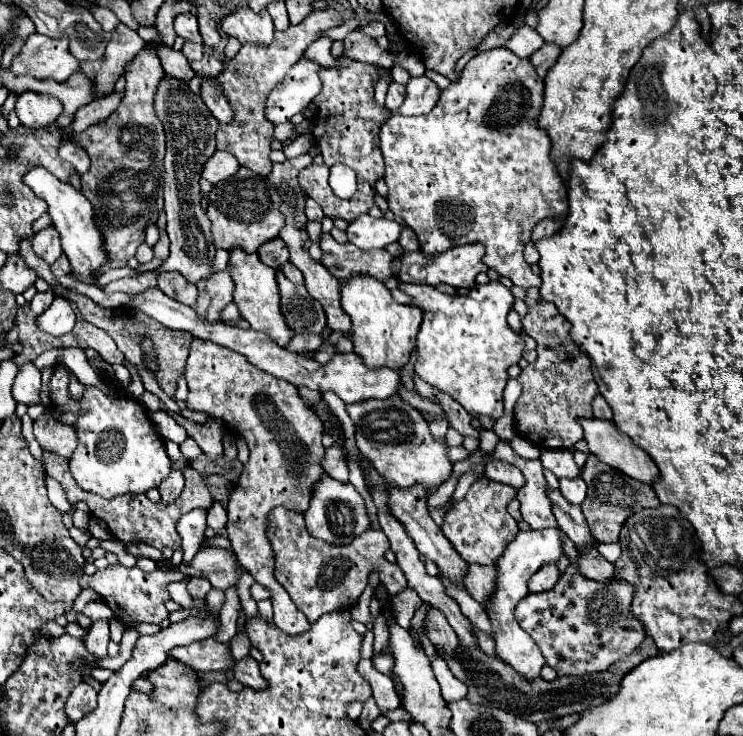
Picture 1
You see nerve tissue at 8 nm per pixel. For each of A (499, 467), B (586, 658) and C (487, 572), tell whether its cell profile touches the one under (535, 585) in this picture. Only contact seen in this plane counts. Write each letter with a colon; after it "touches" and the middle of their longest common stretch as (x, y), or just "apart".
A: apart
B: touches (547, 589)
C: apart

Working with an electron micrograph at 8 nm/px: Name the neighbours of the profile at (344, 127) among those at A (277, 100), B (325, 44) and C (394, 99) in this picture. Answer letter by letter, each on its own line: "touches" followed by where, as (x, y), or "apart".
A: touches (321, 84)
B: touches (329, 67)
C: touches (387, 108)

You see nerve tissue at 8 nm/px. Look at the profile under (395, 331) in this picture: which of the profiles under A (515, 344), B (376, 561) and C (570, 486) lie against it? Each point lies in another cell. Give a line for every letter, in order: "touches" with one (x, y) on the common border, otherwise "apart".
A: touches (421, 321)
B: apart
C: apart

